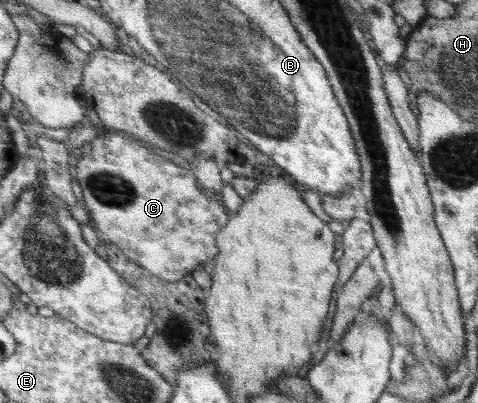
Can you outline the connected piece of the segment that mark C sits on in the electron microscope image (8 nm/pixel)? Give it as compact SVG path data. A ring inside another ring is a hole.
M113 131L92 146L92 153L74 162L74 171L82 201L101 235L106 233L136 265L164 281L180 281L219 255L214 233L226 225L228 211L221 201L202 193L194 173ZM120 177L126 177L126 185Z

